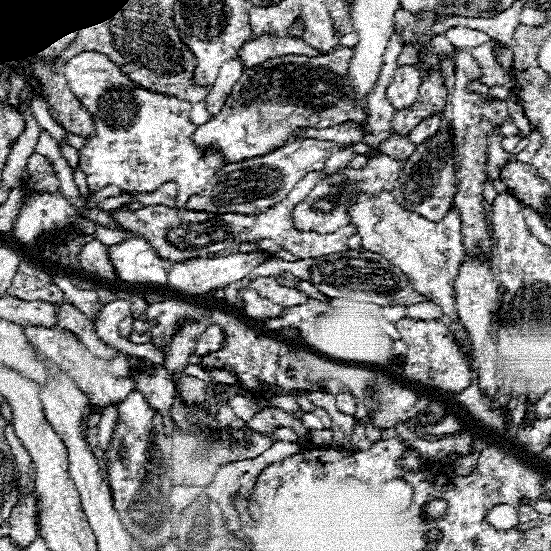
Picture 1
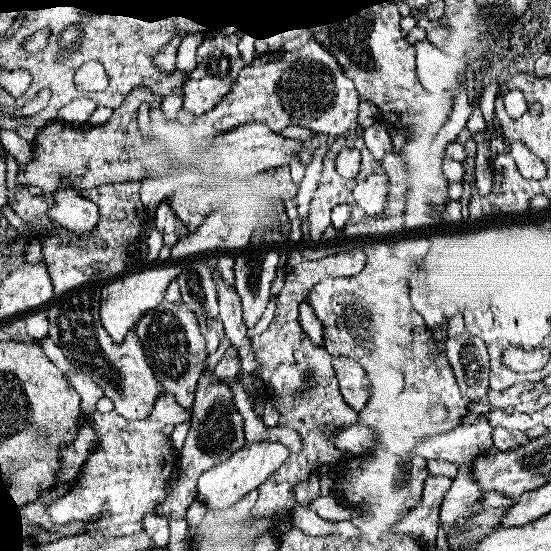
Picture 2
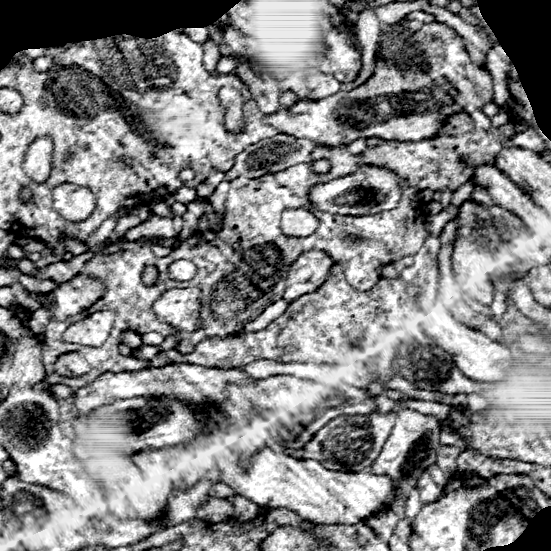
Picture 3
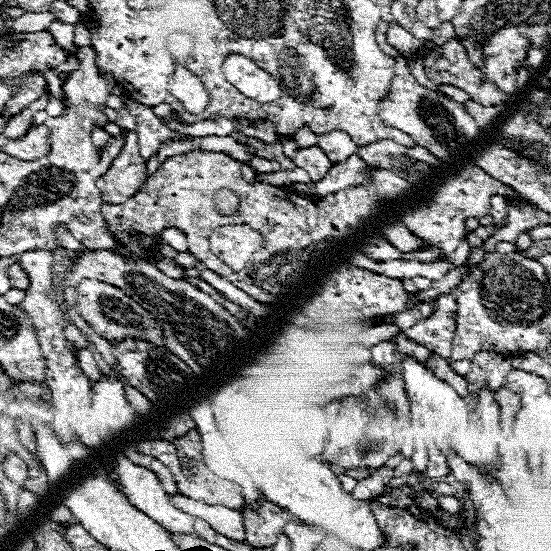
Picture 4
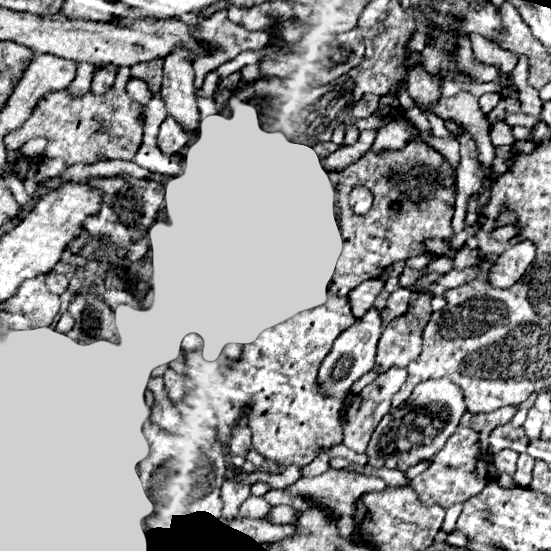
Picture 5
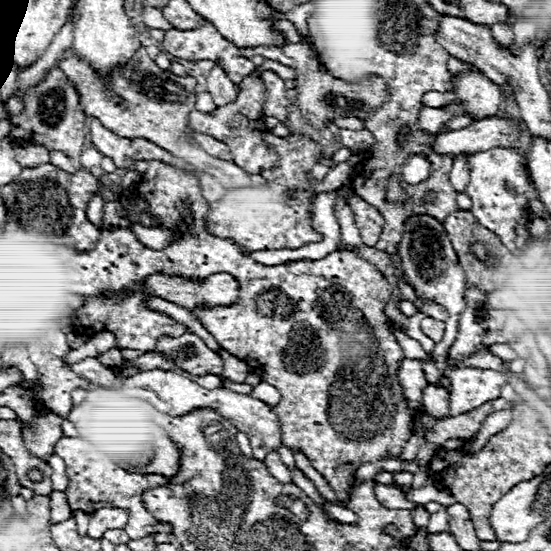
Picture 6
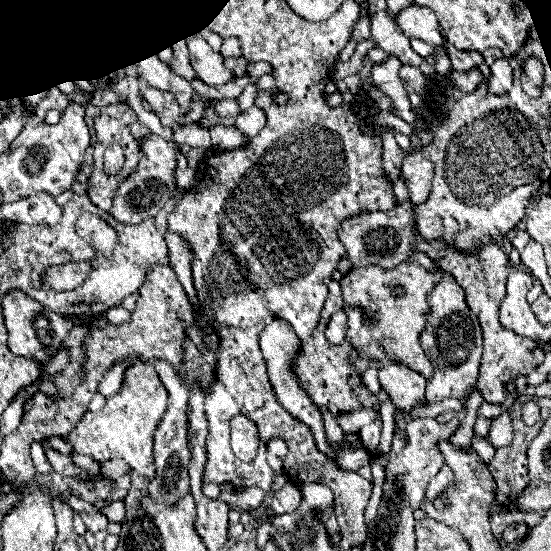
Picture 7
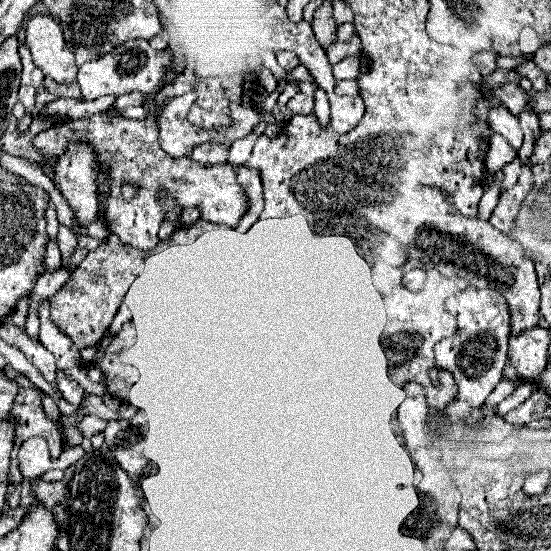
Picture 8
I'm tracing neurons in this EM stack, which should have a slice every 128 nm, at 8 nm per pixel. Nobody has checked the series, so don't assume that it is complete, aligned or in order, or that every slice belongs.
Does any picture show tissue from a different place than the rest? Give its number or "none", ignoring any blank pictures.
none

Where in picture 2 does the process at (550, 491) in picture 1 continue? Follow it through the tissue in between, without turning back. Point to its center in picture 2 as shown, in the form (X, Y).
(546, 66)

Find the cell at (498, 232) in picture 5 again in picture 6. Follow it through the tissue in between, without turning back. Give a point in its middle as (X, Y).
(343, 515)

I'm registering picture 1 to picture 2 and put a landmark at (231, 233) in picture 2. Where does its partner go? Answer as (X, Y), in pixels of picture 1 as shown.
(396, 235)

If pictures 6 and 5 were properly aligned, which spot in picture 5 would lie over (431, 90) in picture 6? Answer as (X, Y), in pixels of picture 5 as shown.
(122, 82)

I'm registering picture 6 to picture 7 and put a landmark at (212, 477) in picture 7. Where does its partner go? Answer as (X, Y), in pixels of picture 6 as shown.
(151, 168)

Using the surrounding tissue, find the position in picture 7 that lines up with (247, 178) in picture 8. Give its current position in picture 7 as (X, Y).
(177, 221)

